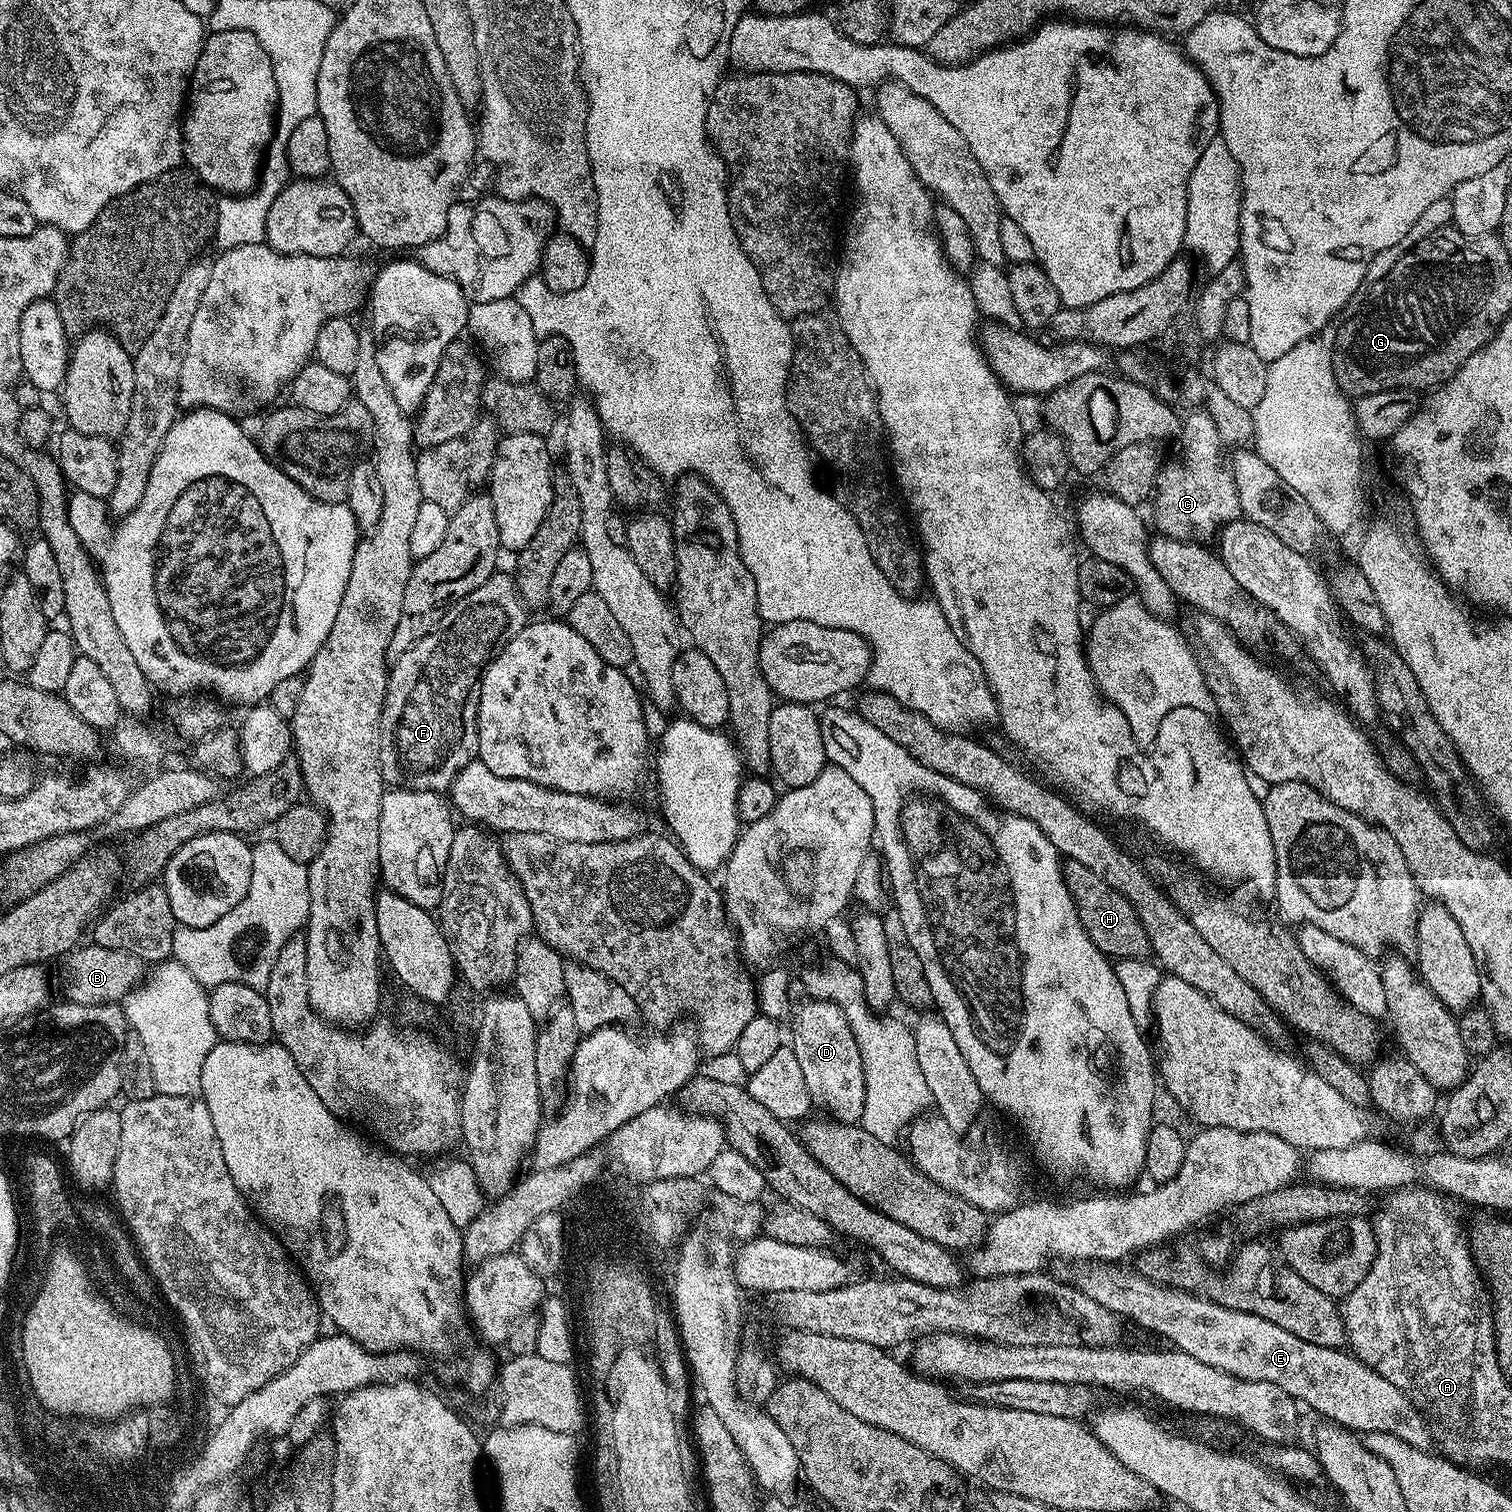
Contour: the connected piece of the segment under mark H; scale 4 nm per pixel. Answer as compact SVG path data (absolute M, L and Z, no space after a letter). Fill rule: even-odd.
M1065 859L1062 867L1066 890L1070 890L1070 898L1078 910L1078 918L1090 942L1094 942L1100 952L1116 960L1138 960L1147 957L1150 952L1148 935L1131 902L1118 894L1118 890L1110 887L1098 874L1094 874L1090 866Z

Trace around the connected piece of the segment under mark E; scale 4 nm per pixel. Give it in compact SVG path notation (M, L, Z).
M1077 1260L1064 1264L1063 1279L1072 1287L1082 1290L1094 1302L1106 1306L1106 1310L1116 1313L1125 1321L1133 1320L1144 1328L1161 1332L1169 1340L1171 1347L1178 1352L1190 1354L1190 1358L1198 1358L1198 1362L1206 1362L1206 1366L1214 1366L1226 1374L1236 1376L1240 1380L1254 1382L1274 1382L1274 1386L1282 1386L1292 1399L1313 1408L1325 1421L1339 1424L1356 1434L1385 1432L1391 1436L1402 1438L1415 1448L1427 1449L1433 1443L1432 1430L1424 1415L1414 1407L1394 1386L1394 1382L1386 1382L1382 1374L1378 1374L1370 1366L1366 1366L1351 1351L1338 1348L1314 1346L1314 1342L1302 1342L1290 1330L1282 1330L1282 1326L1274 1326L1274 1322L1266 1322L1266 1318L1258 1318L1256 1314L1246 1314L1238 1310L1223 1308L1213 1300L1205 1300L1203 1296L1195 1296L1193 1292L1182 1292L1178 1288L1169 1288L1148 1280L1139 1271L1120 1268L1119 1263L1103 1260Z

